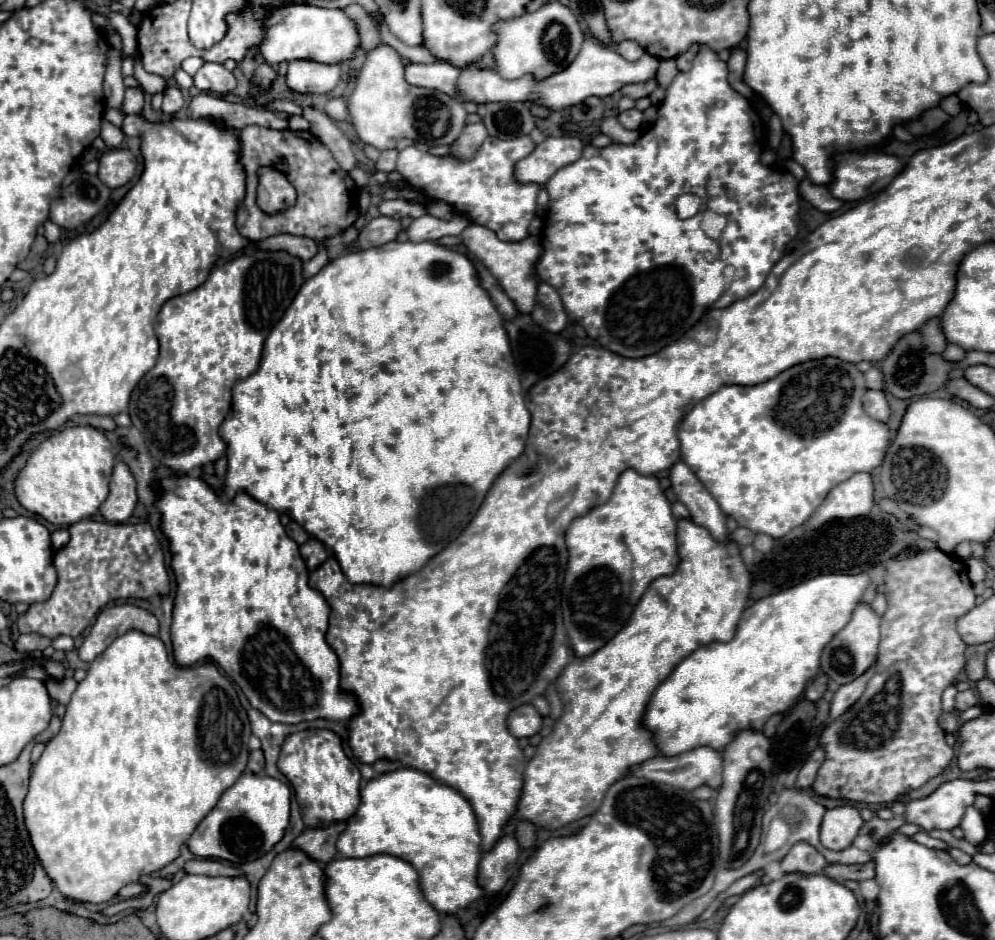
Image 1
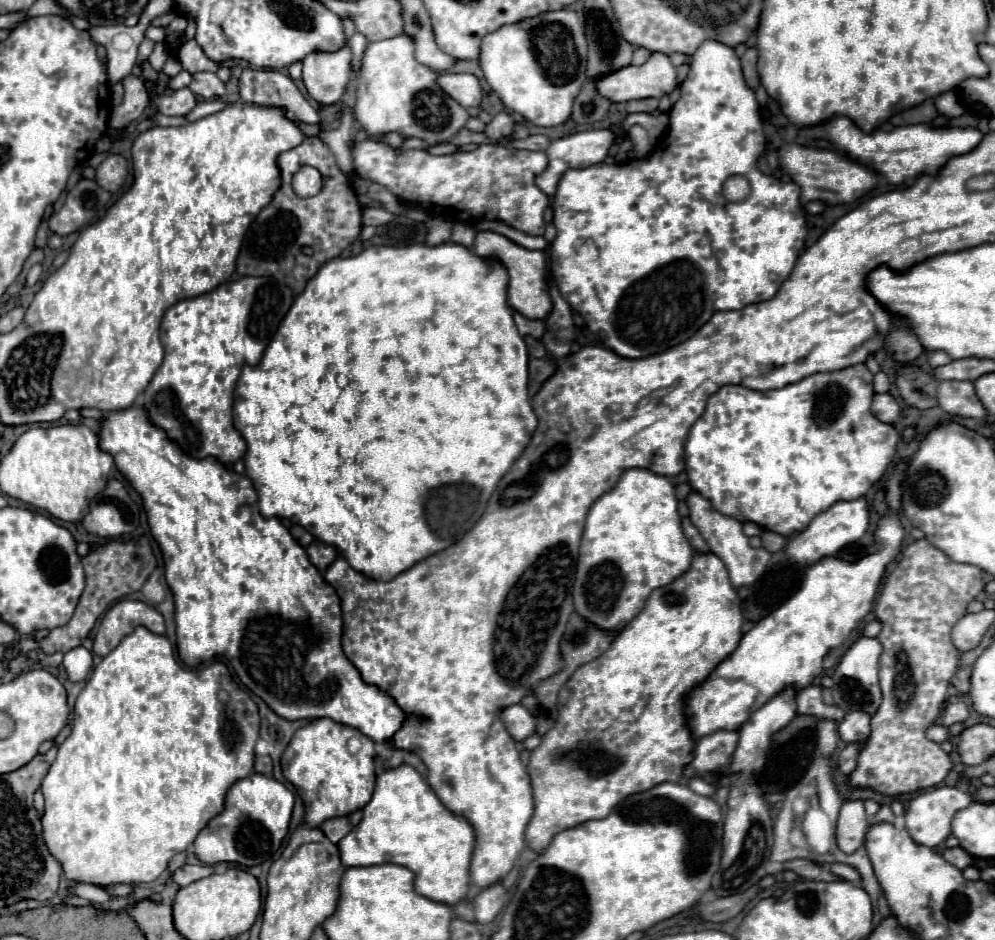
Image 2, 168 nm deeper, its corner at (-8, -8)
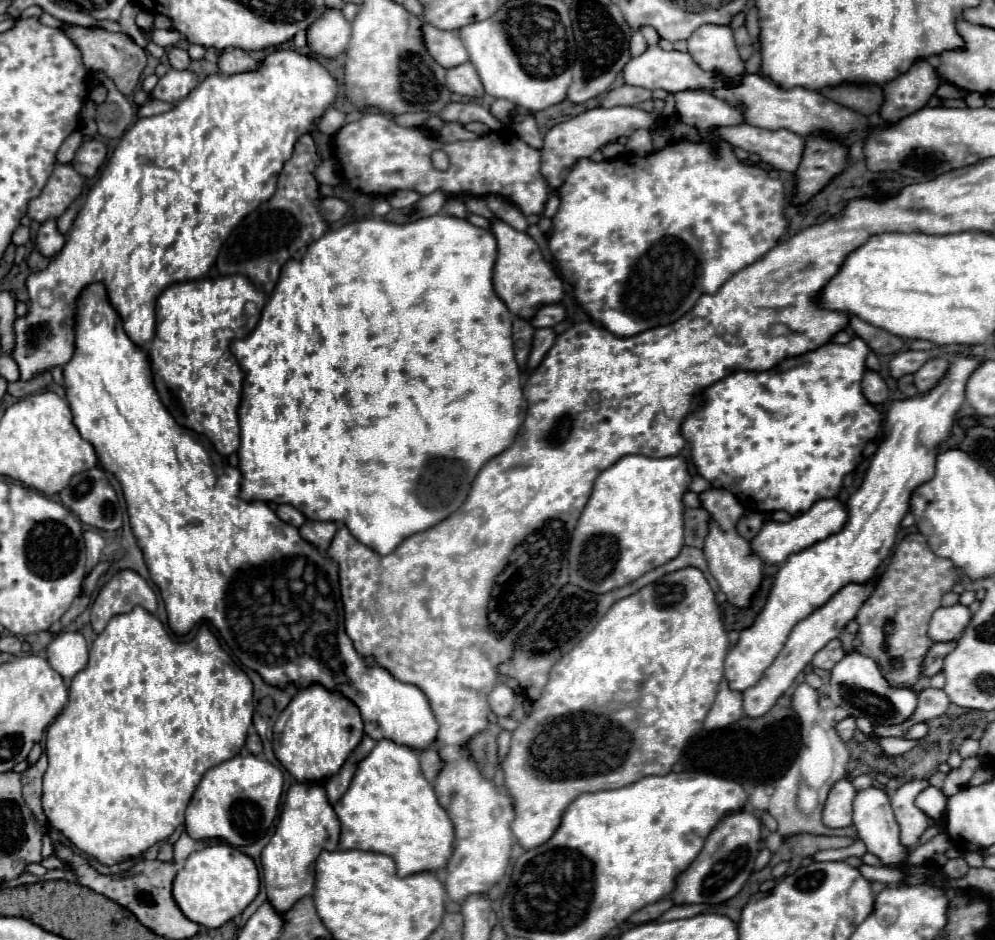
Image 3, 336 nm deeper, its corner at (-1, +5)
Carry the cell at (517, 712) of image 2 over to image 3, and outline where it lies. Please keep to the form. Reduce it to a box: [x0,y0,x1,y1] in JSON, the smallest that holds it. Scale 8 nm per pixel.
[489,685,515,717]

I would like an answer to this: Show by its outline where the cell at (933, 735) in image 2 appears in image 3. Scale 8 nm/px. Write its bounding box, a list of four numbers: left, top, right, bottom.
[835,715,857,741]

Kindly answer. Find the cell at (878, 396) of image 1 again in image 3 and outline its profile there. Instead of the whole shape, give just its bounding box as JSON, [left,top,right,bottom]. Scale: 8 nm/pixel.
[863,371,887,405]

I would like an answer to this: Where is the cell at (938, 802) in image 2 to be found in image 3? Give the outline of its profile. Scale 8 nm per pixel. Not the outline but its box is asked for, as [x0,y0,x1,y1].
[891,779,931,849]

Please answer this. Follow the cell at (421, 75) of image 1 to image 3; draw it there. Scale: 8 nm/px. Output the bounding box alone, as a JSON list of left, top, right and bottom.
[445,63,483,97]

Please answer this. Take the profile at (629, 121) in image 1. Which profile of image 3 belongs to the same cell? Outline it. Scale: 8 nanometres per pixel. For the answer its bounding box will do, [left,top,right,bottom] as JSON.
[627,129,653,155]

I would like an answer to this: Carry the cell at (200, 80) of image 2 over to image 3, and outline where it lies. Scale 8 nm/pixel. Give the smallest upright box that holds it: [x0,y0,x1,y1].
[169,47,191,69]

